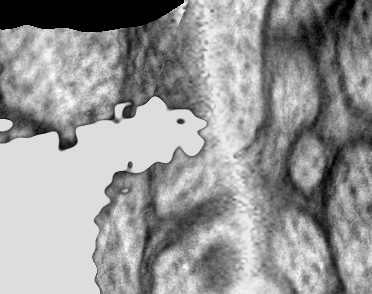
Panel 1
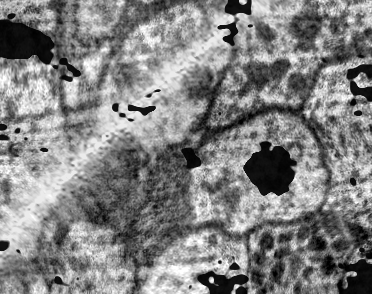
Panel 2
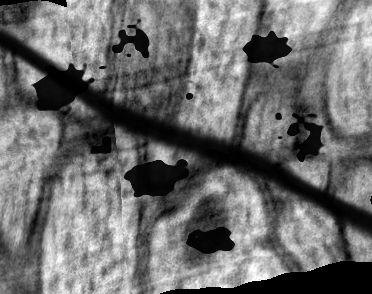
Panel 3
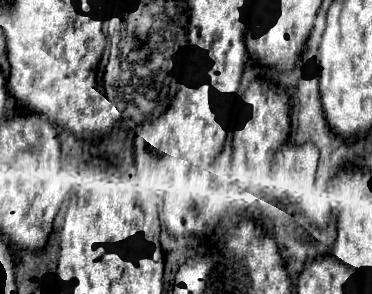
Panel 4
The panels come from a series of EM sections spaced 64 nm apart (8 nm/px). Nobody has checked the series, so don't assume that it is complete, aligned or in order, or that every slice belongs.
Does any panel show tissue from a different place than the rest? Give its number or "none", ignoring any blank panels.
2

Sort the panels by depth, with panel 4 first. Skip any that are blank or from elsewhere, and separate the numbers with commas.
4, 3, 1

